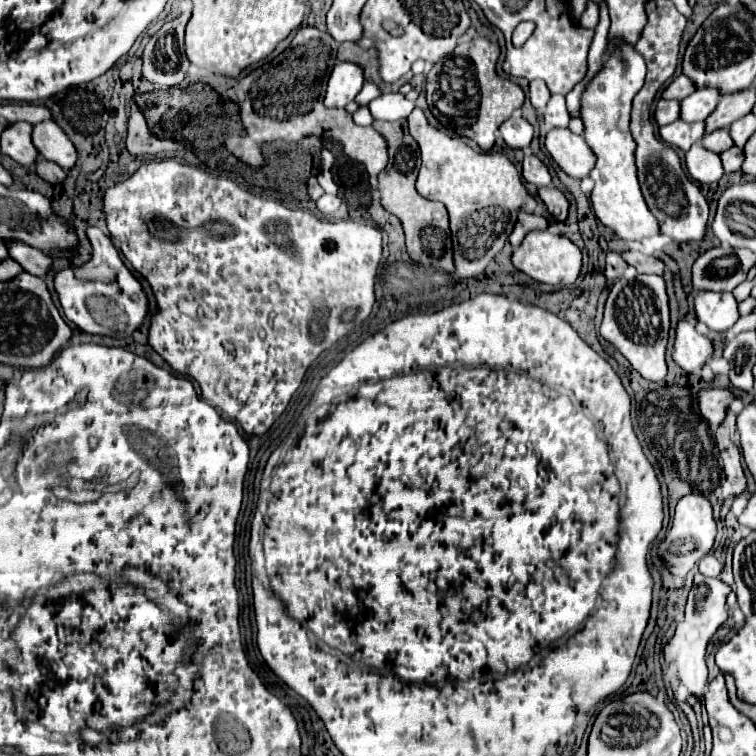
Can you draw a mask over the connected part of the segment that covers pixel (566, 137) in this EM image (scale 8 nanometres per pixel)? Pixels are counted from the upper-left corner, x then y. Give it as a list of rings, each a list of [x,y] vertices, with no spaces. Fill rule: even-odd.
[[[550,130],[546,134],[546,150],[552,160],[572,178],[582,180],[592,172],[592,164],[596,162],[594,152],[584,144],[582,136],[572,134],[570,130]]]

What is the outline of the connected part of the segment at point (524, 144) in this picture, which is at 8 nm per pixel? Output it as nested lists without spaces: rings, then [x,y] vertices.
[[[514,114],[500,126],[500,134],[510,148],[526,150],[530,146],[534,130],[528,120],[524,120],[520,114]]]

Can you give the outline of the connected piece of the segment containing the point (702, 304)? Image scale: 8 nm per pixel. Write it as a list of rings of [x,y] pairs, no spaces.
[[[704,292],[696,294],[696,316],[710,330],[724,332],[738,320],[738,302],[730,292]]]

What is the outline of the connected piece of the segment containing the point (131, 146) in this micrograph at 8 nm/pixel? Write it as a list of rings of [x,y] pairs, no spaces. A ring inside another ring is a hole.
[[[132,110],[128,118],[128,138],[126,138],[126,148],[130,154],[144,156],[144,154],[160,154],[164,152],[164,144],[150,134],[146,120],[140,110]]]

